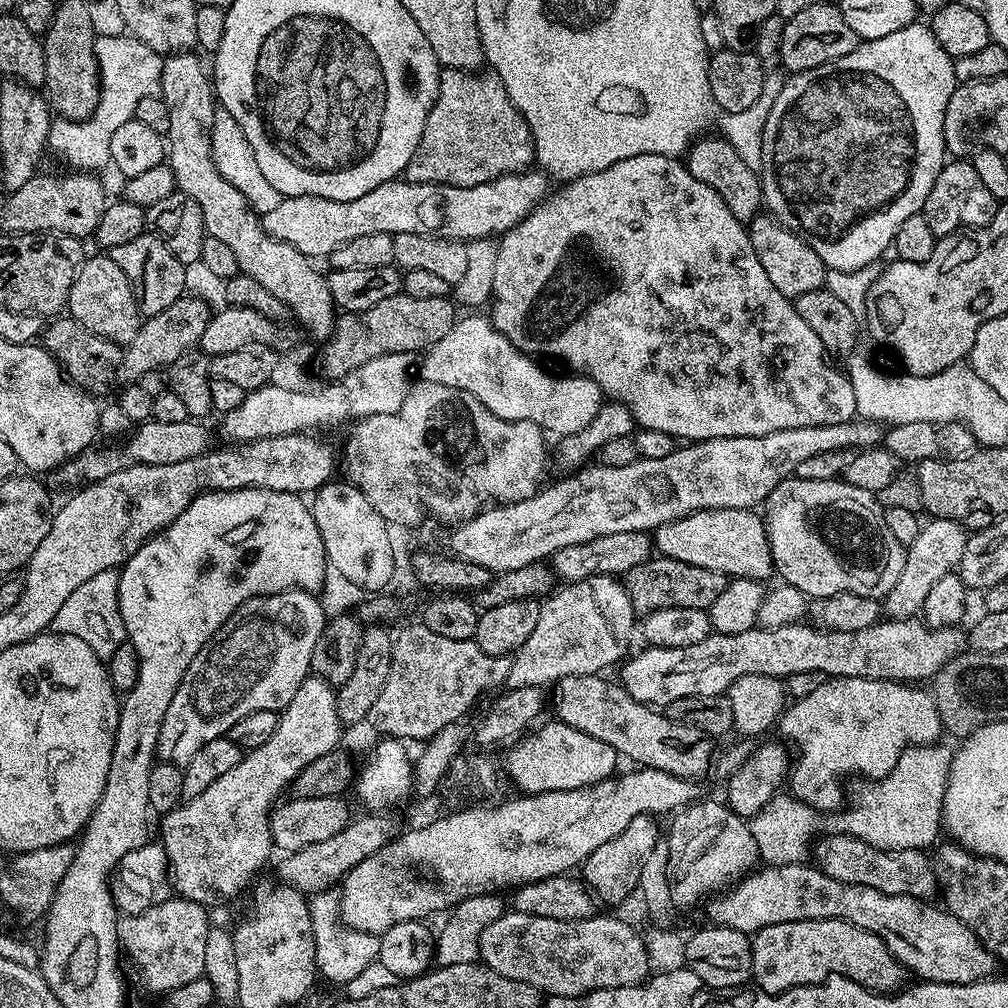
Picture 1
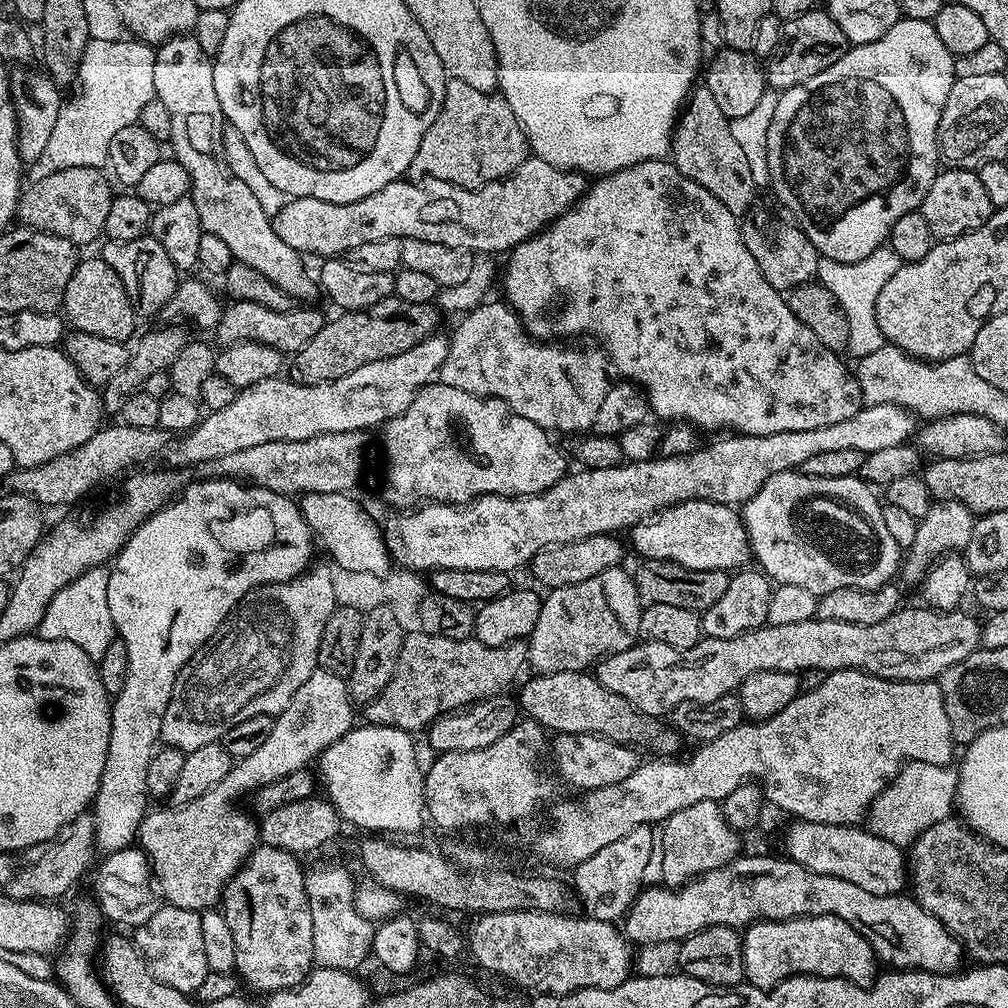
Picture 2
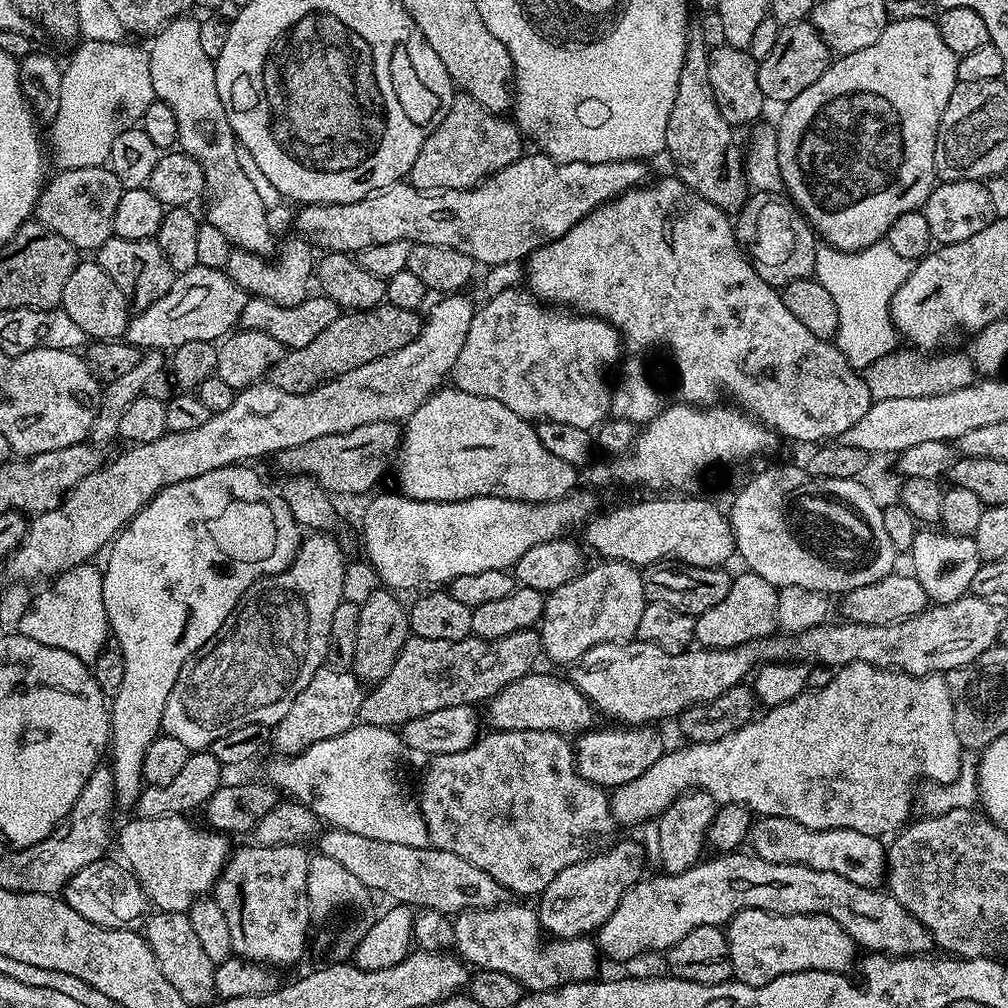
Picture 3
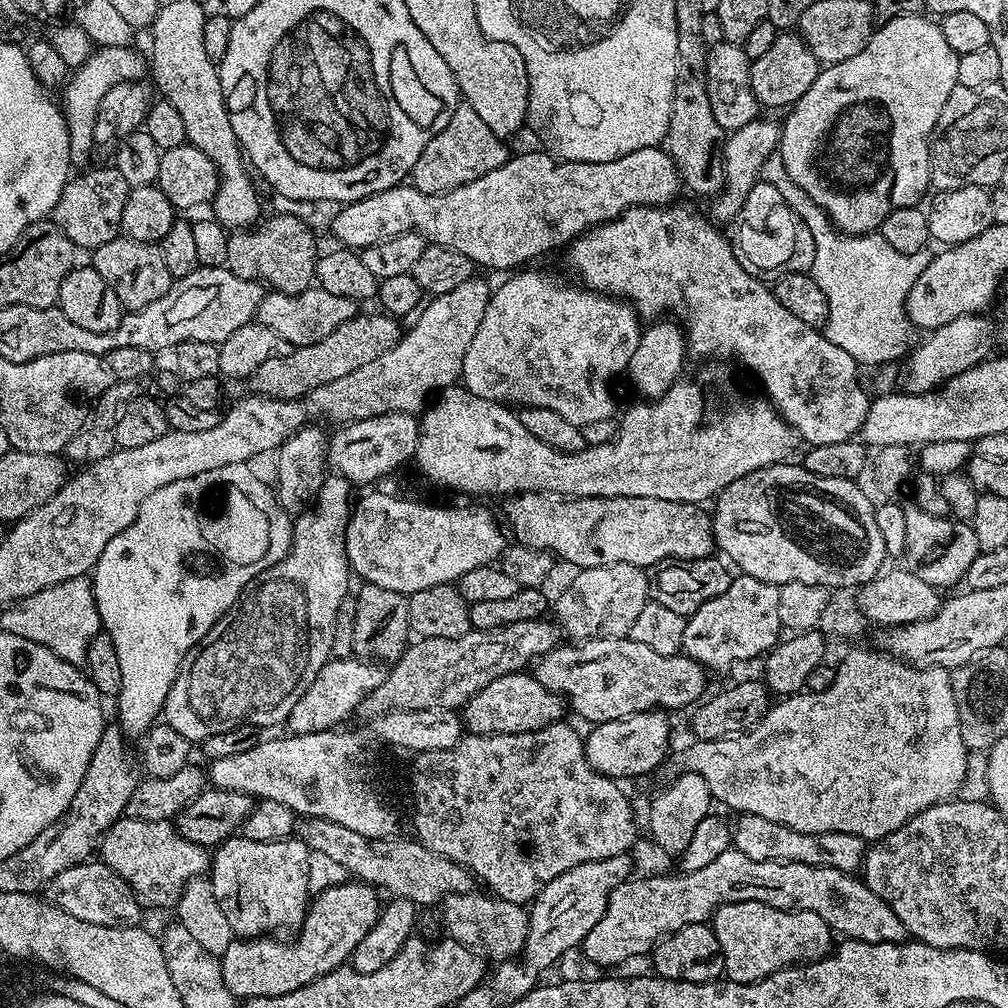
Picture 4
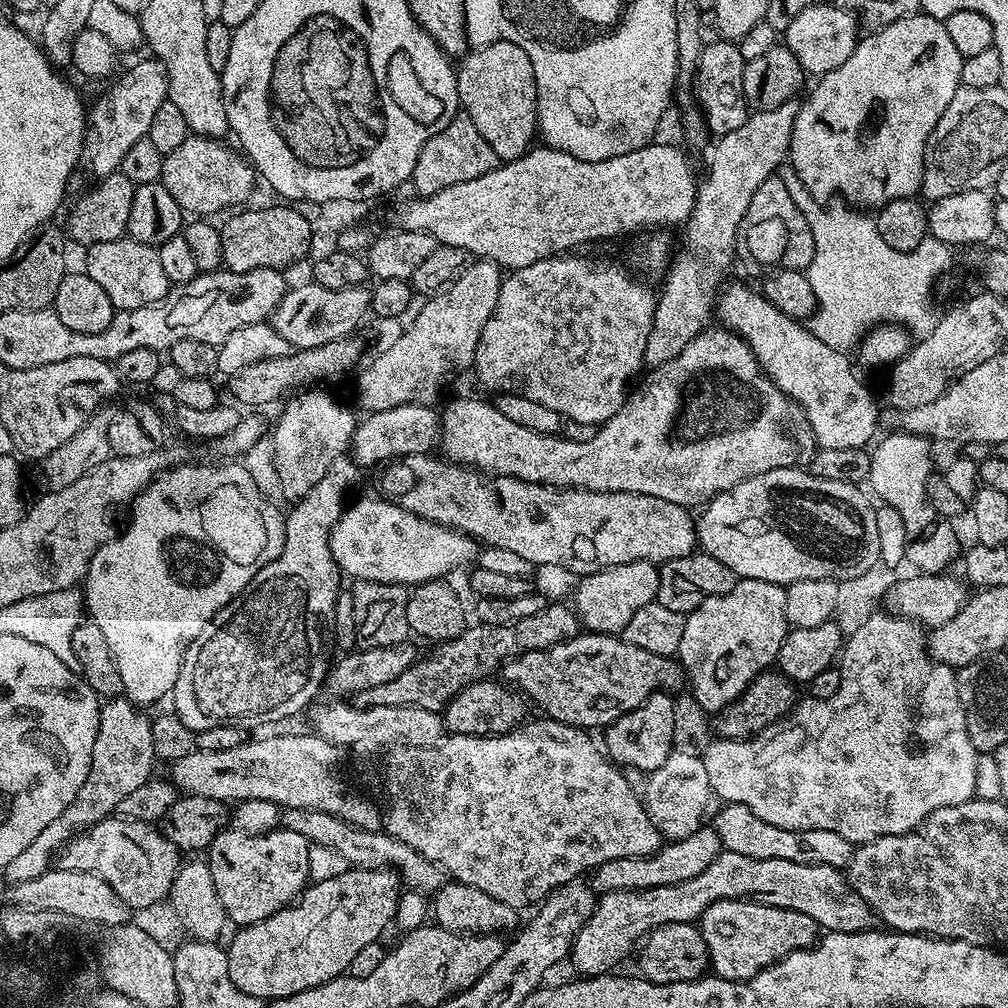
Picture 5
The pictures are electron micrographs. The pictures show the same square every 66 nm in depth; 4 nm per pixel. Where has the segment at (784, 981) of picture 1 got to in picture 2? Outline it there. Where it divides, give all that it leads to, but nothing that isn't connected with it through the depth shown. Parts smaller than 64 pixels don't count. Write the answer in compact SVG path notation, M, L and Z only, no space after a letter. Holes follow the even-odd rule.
M837 916L758 920L743 929L741 944L744 980L754 988L773 988L790 976L825 976L871 988L878 975L878 957L870 942Z

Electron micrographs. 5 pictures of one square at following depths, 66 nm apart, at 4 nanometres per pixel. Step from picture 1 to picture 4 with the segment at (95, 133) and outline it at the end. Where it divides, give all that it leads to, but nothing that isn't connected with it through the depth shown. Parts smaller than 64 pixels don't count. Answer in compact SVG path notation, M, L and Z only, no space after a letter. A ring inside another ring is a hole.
M110 46L109 48L97 47L92 57L81 68L75 69L63 89L64 100L62 107L64 117L68 123L70 134L70 150L72 151L73 165L87 165L88 155L94 152L92 135L94 134L94 118L98 114L98 106L108 90L119 84L140 82L146 76L146 60L135 52L135 47Z

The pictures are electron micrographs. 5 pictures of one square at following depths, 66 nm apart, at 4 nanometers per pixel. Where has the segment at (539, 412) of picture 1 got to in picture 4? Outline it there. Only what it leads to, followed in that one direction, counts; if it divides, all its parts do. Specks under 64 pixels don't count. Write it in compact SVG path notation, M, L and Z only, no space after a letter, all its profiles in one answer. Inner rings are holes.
M520 270L509 275L512 277L502 281L500 289L497 292L495 289L489 295L482 326L478 326L478 334L474 334L474 342L470 342L470 350L466 350L466 358L462 362L462 370L459 375L462 386L470 394L478 394L478 398L496 400L505 406L519 406L520 408L542 406L546 410L554 410L557 414L562 414L562 418L571 424L583 426L590 422L598 422L602 418L613 418L616 400L612 397L612 379L619 372L621 375L628 371L628 363L634 354L634 349L638 347L638 338L642 331L641 317L636 315L636 310L631 303L623 298L613 298L602 292L593 292L579 283L571 284L570 281L563 280L560 276L547 276L544 272L524 271L528 270Z

